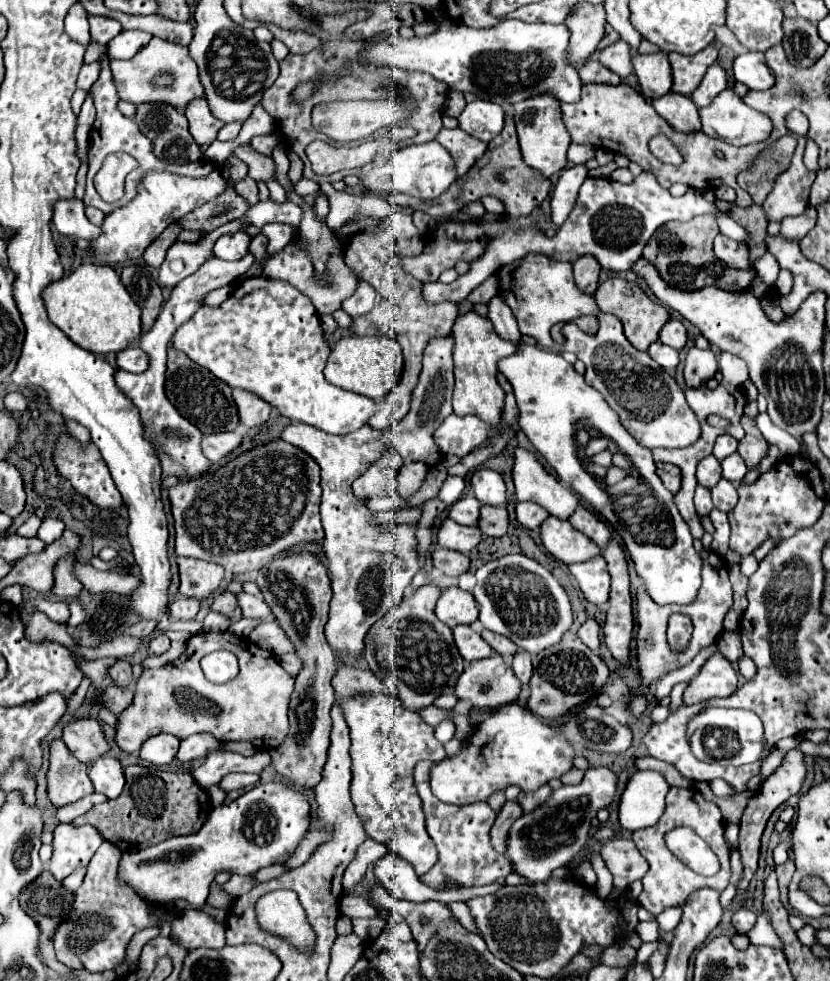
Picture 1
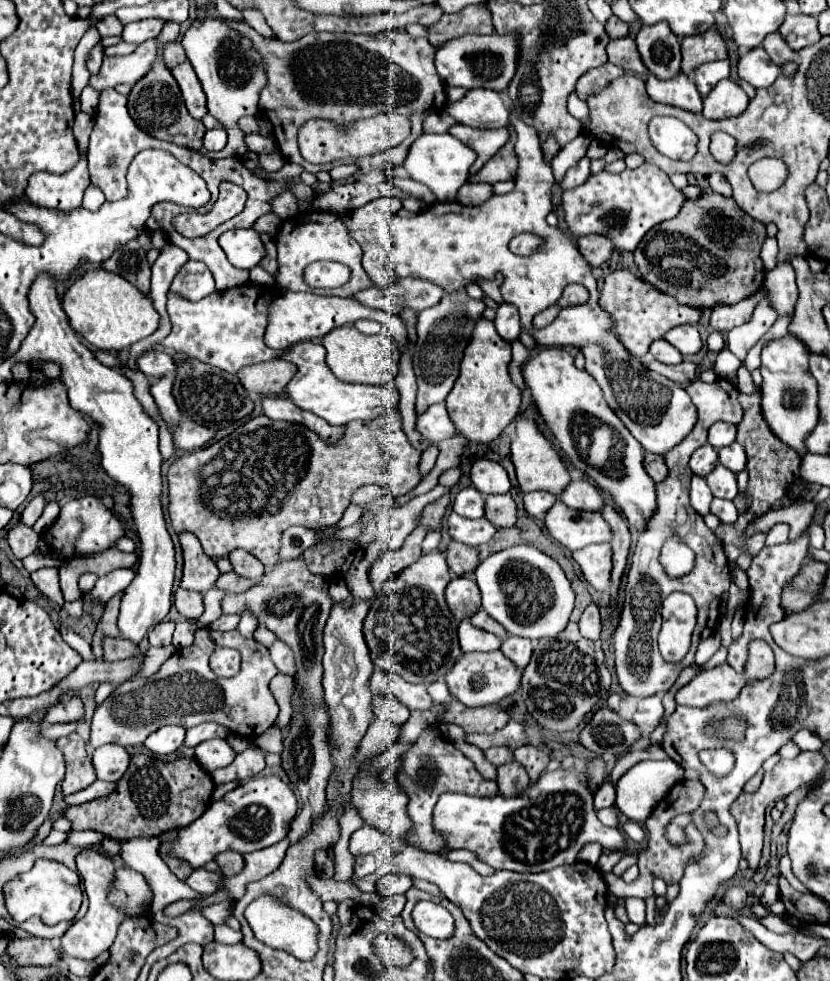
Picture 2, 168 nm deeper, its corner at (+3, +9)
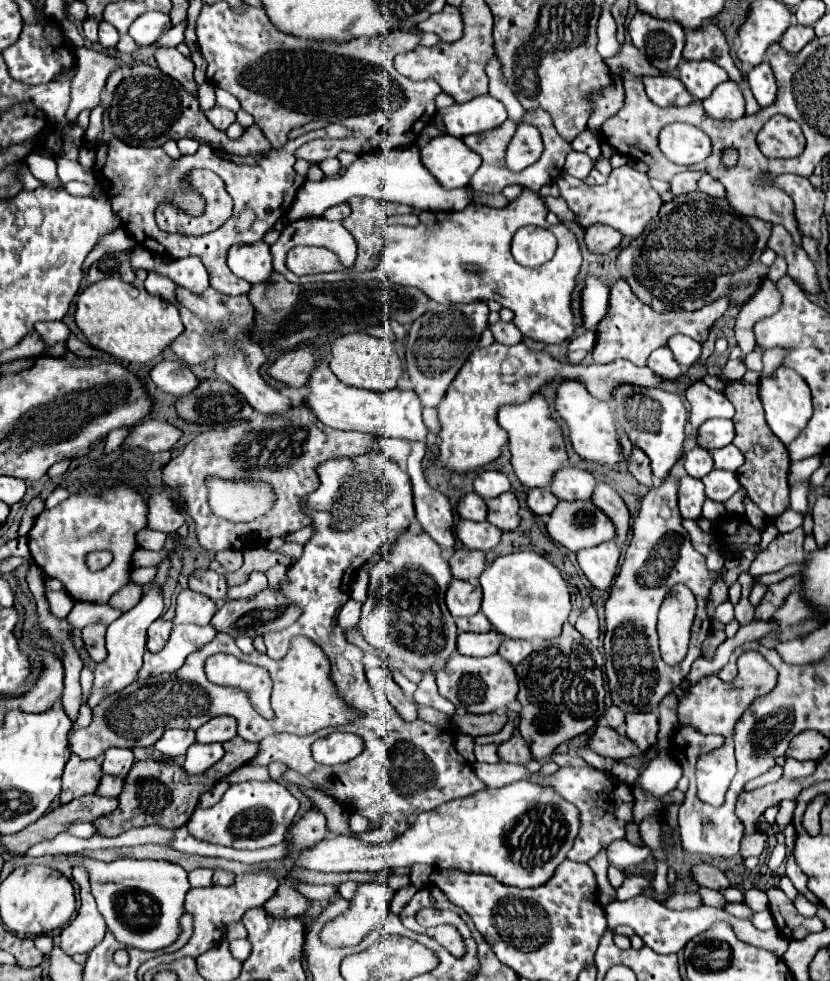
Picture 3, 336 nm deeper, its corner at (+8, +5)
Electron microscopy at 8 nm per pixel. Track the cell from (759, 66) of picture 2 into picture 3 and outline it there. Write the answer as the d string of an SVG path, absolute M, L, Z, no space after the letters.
M760 64L756 68L752 68L748 74L748 84L758 100L758 104L762 108L774 104L776 100L776 92L778 92L778 86L776 86L776 78L774 78L774 72L770 68L770 64Z

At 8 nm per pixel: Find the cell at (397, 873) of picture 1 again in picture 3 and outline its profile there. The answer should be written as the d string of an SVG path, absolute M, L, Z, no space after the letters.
M378 882L360 884L354 898L350 900L350 908L344 914L340 914L324 924L324 928L318 934L320 940L332 948L348 948L348 946L360 944L372 930L382 926L382 920L390 912L392 898L394 898L394 890L388 884L378 884Z

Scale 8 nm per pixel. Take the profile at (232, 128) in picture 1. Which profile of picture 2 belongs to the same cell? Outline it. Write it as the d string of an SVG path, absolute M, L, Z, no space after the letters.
M215 128L215 130L207 130L205 138L203 138L203 148L209 152L219 152L223 150L223 146L227 144L227 136L223 128Z

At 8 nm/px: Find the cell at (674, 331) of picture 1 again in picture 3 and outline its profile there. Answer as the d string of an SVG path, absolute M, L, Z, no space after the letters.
M672 336L672 340L668 340L668 348L672 350L678 364L684 368L690 368L700 358L702 350L702 346L688 336Z

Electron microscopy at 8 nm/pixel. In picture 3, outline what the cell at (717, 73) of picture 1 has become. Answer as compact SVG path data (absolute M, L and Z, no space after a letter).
M682 60L678 78L694 100L706 100L718 84L728 80L728 74L712 60Z

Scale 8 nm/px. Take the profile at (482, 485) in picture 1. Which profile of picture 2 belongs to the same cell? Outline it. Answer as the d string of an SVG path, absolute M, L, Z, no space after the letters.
M477 460L471 466L471 482L483 494L507 494L511 488L503 466L491 460Z

